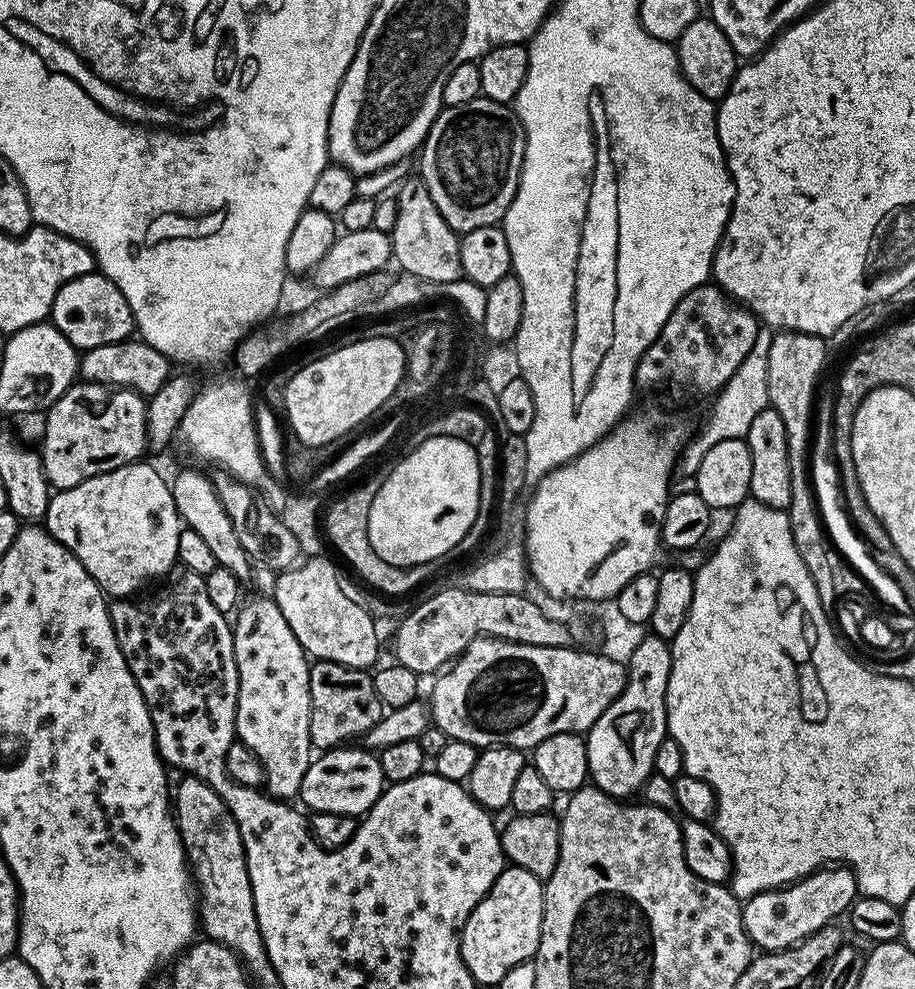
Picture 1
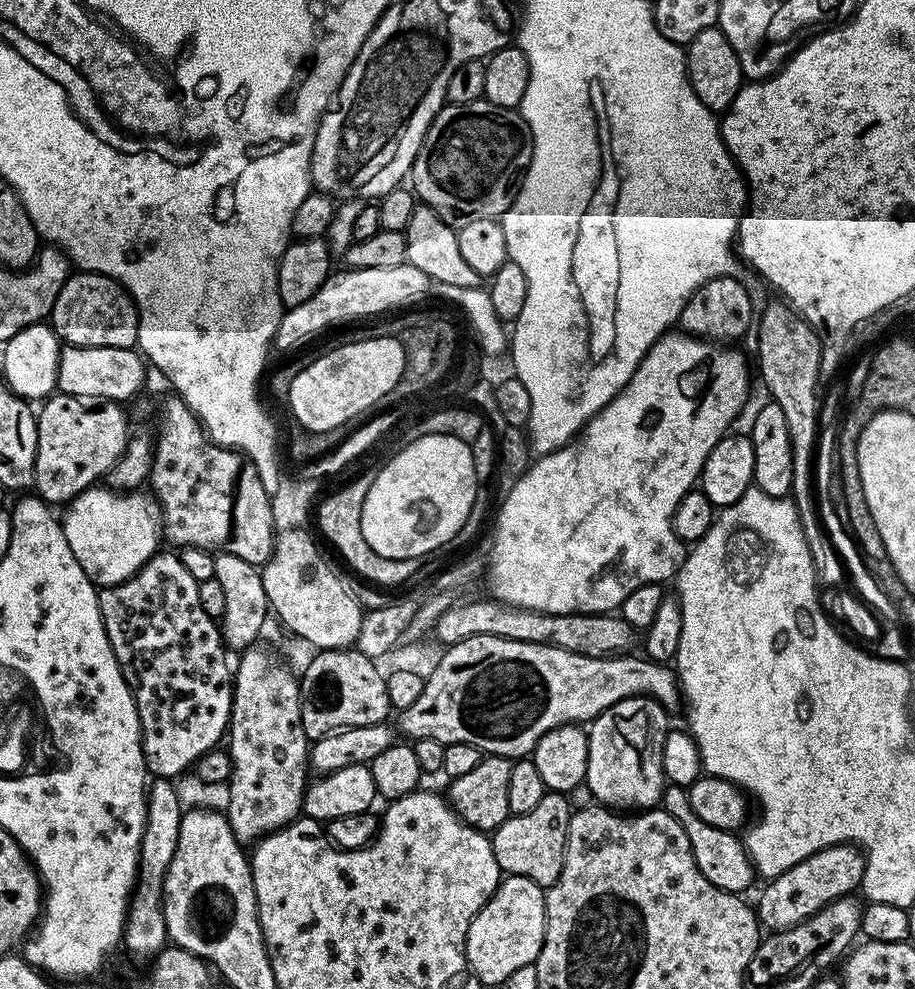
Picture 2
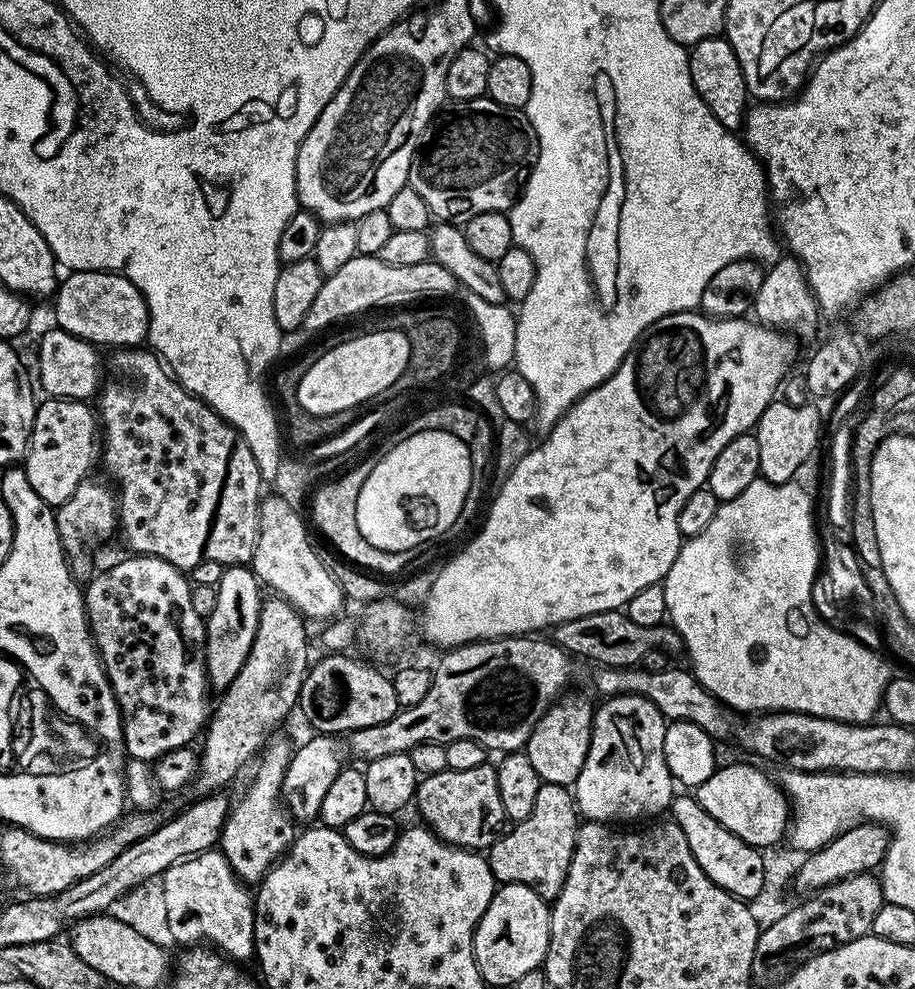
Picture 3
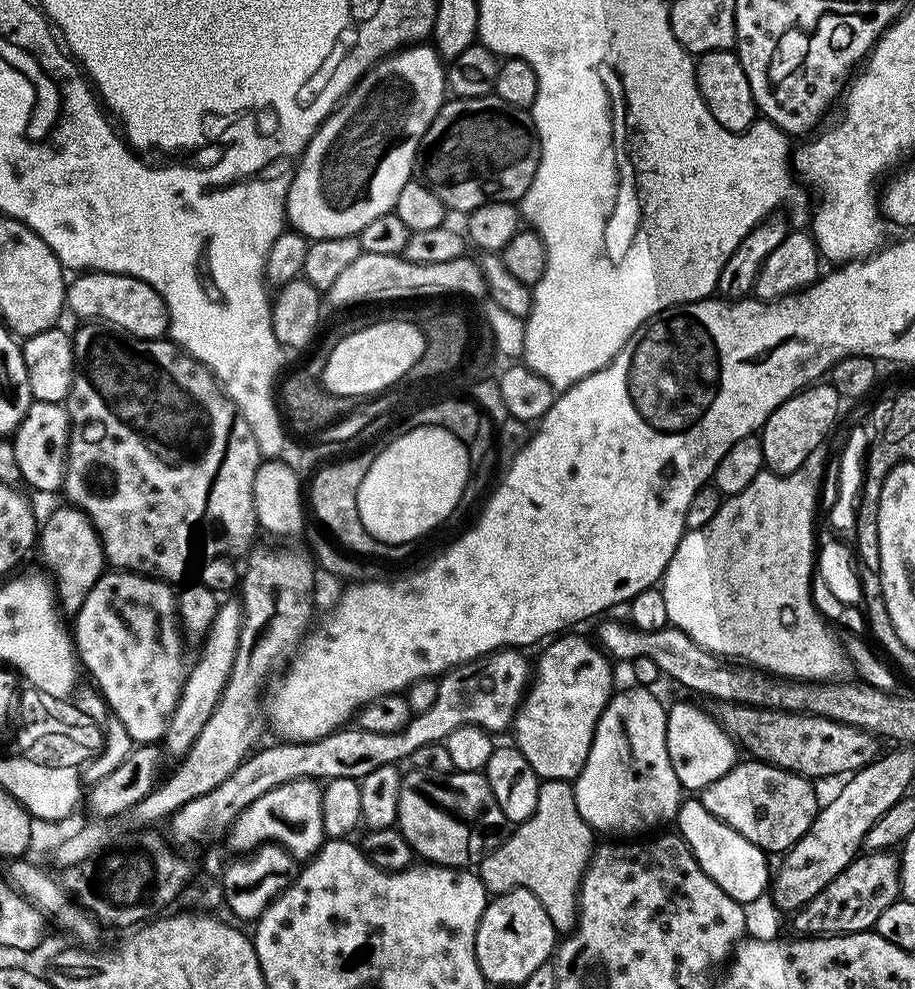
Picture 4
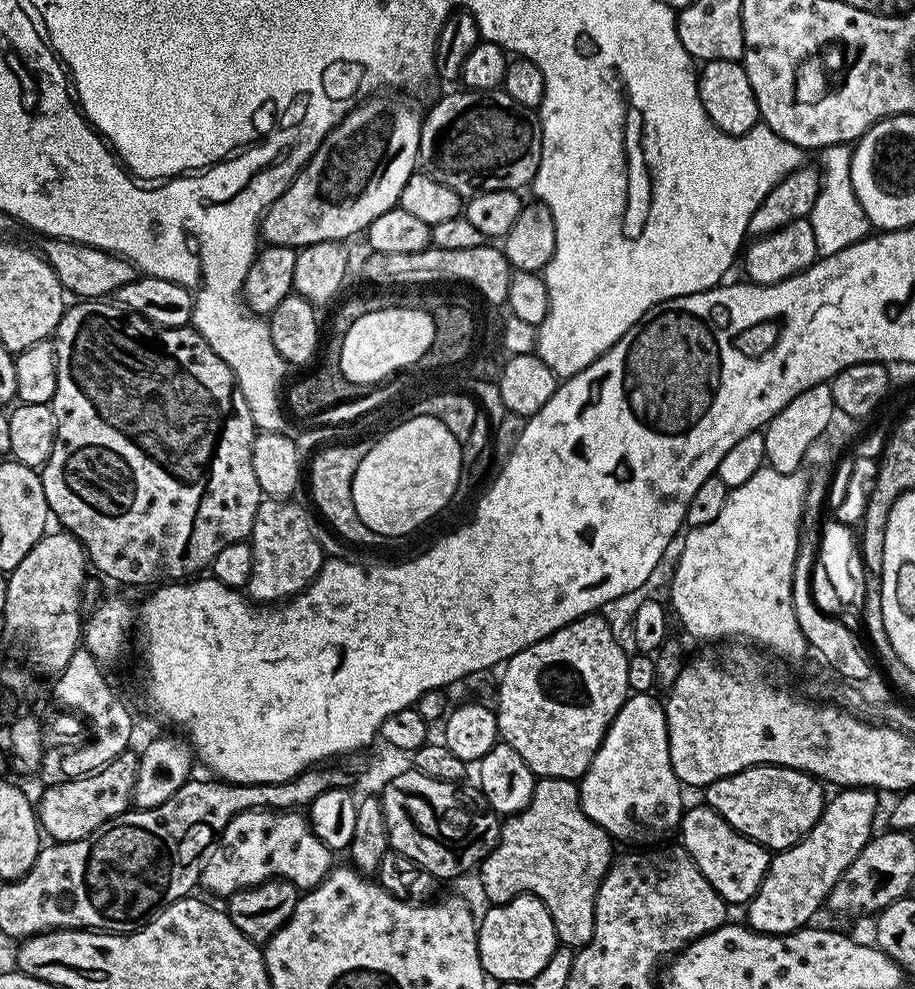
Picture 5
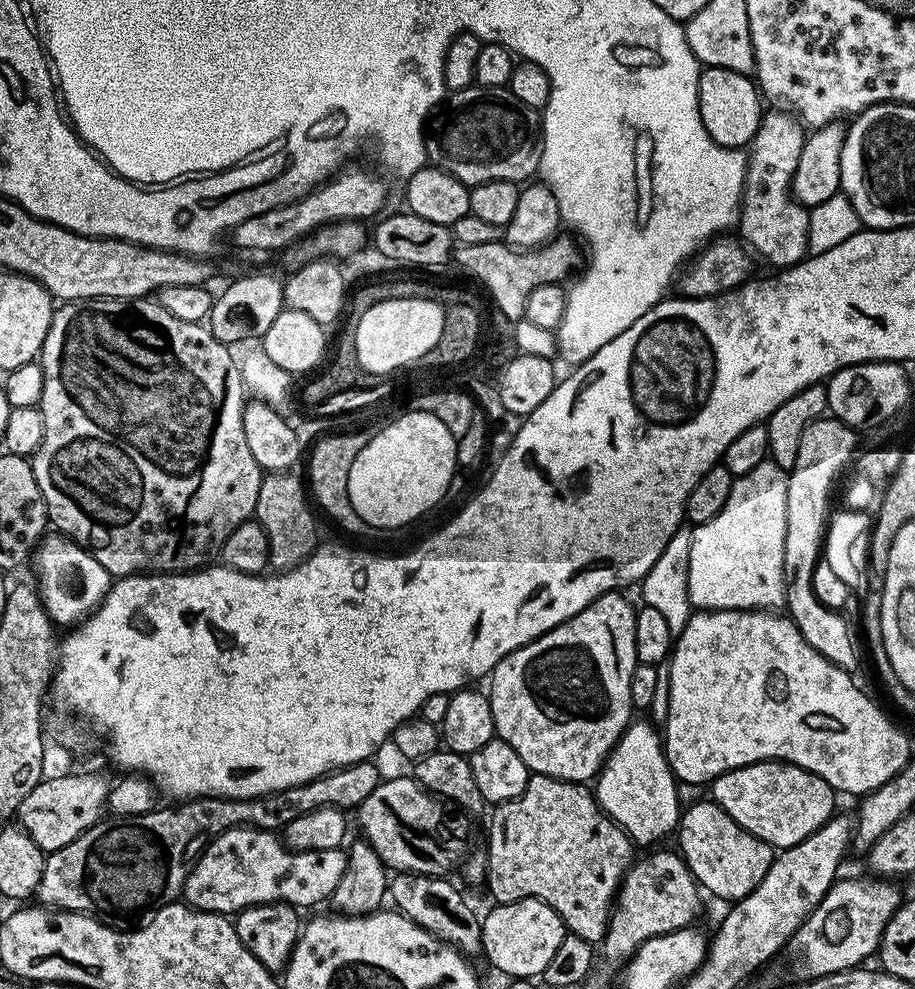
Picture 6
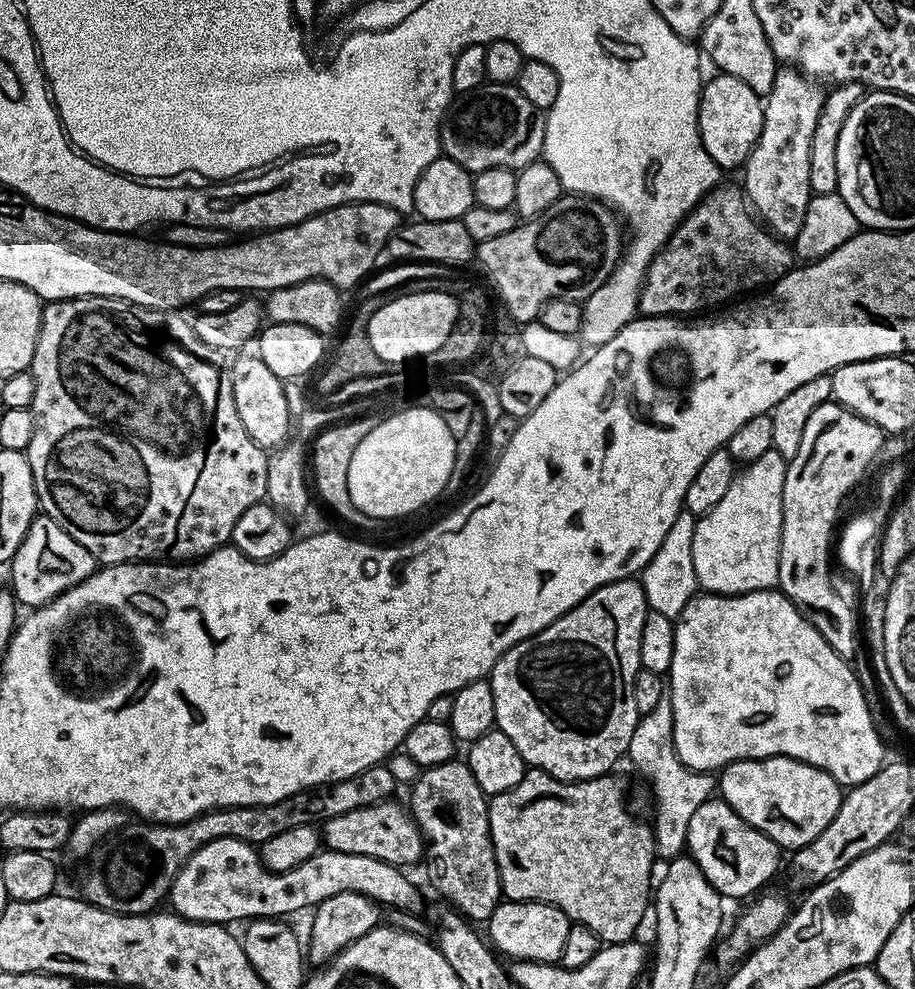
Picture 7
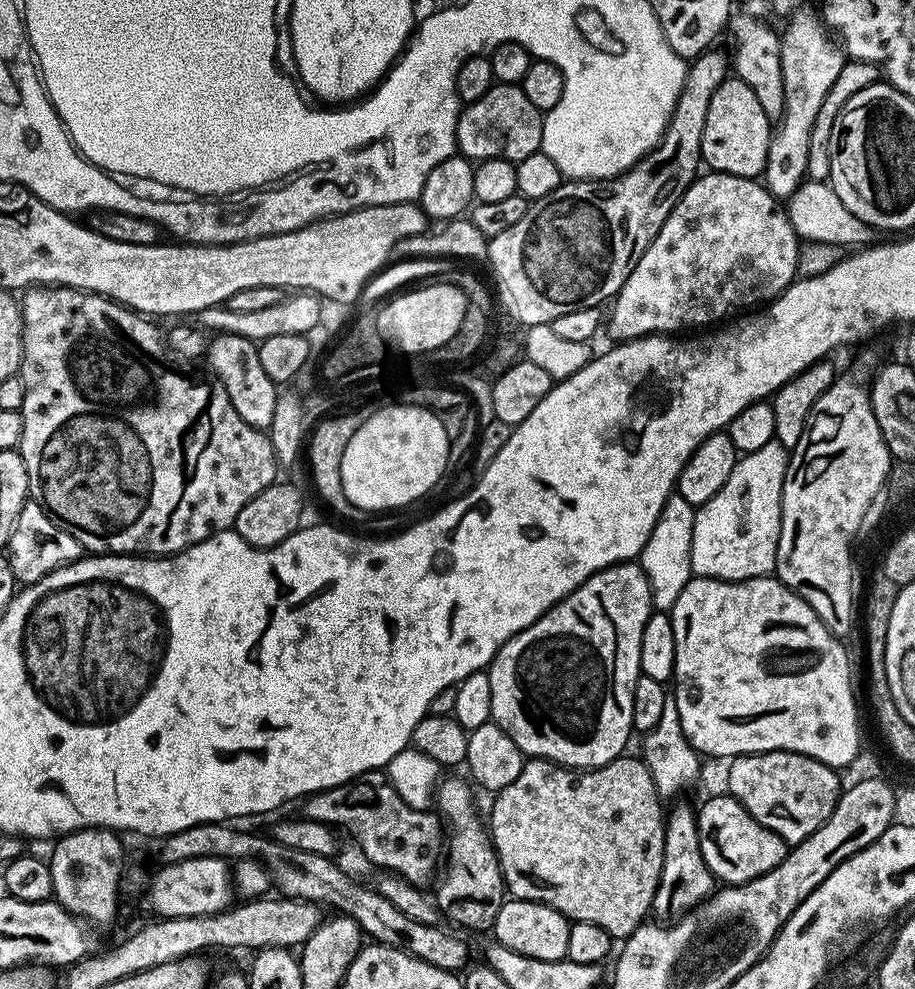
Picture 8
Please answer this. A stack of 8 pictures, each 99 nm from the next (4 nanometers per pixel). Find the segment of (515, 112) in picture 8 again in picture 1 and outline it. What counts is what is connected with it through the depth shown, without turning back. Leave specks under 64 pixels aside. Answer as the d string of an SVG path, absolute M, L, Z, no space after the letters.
M477 98L462 106L440 109L418 152L418 176L424 181L430 198L434 198L434 206L438 206L444 221L452 227L453 232L463 234L482 226L499 225L503 221L506 210L516 197L525 150L524 127L515 111L509 105Z

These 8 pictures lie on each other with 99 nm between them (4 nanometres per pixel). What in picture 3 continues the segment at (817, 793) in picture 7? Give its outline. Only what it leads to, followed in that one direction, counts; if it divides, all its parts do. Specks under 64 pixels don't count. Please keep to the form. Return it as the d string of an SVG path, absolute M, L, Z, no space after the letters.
M728 764L717 767L694 790L694 795L702 810L714 818L730 834L738 834L750 846L761 850L771 849L785 839L790 823L790 805L781 785L776 784L764 772L759 772L752 764Z

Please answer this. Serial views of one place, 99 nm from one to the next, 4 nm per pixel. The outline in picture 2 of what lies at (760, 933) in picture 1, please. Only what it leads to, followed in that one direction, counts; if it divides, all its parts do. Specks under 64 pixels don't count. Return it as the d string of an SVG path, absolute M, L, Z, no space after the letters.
M849 842L823 848L765 883L768 885L760 896L760 908L758 904L759 923L772 932L785 932L787 928L798 926L830 902L853 895L863 883L864 854L857 845Z

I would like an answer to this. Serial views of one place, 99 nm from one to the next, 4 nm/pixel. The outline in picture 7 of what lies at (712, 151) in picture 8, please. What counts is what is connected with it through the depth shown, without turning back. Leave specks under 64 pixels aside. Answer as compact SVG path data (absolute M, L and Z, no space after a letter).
M716 74L700 93L700 141L710 158L722 170L739 169L754 150L762 134L764 100L746 82L733 76Z

